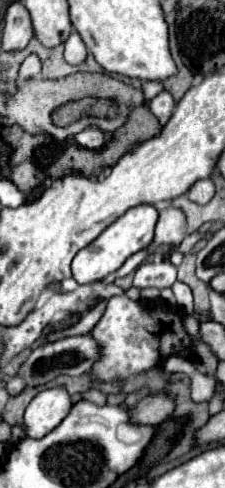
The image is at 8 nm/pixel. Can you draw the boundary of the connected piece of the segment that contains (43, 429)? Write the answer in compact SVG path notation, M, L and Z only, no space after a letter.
M51 387L39 391L25 409L25 429L33 439L45 437L69 413L71 397L65 387Z

